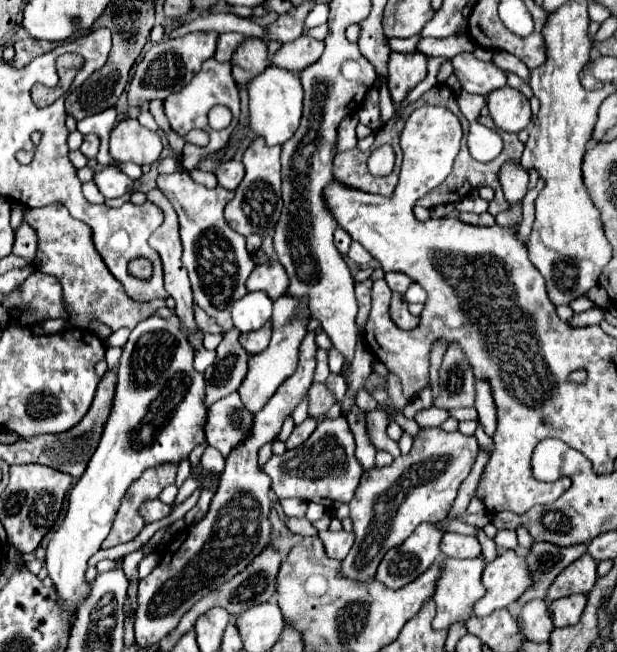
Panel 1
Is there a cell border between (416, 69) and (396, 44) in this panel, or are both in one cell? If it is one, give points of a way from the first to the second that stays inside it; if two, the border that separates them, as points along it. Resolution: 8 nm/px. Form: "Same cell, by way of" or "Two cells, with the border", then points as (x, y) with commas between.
Two cells, with the border (392, 52), (396, 51), (396, 53), (407, 54), (414, 53), (417, 50)

